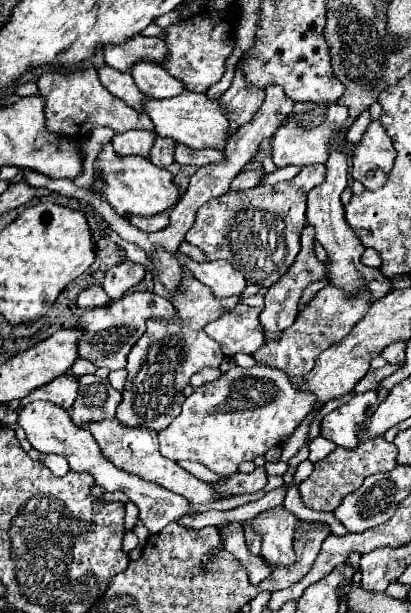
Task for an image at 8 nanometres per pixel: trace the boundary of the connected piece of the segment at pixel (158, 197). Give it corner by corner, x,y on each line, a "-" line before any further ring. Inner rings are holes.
107,143
103,147
103,151
99,153
99,157
95,161
95,173
97,173
97,169
103,169
103,181
107,183
107,187
101,189
99,193
123,217
127,217
127,215
141,215
141,217
159,215
159,213
171,209
181,197
179,187
167,169
153,165
147,157
139,157
139,155
121,157
113,151
111,143

